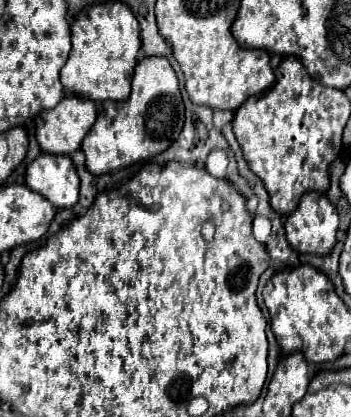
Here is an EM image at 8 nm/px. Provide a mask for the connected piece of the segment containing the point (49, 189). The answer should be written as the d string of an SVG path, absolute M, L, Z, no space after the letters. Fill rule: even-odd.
M41 153L27 165L25 185L59 209L73 207L79 201L79 175L69 155Z

